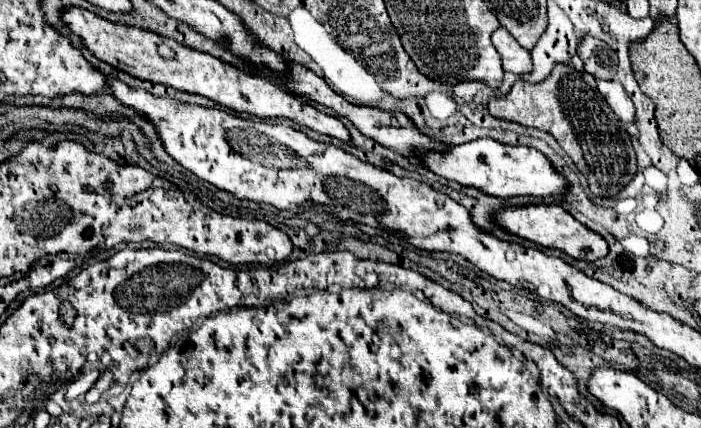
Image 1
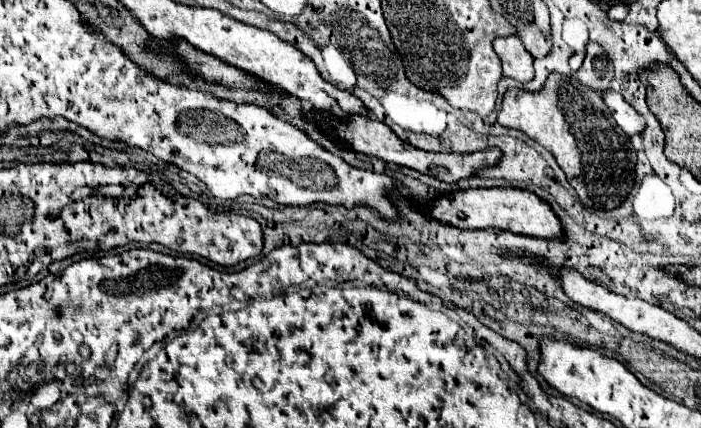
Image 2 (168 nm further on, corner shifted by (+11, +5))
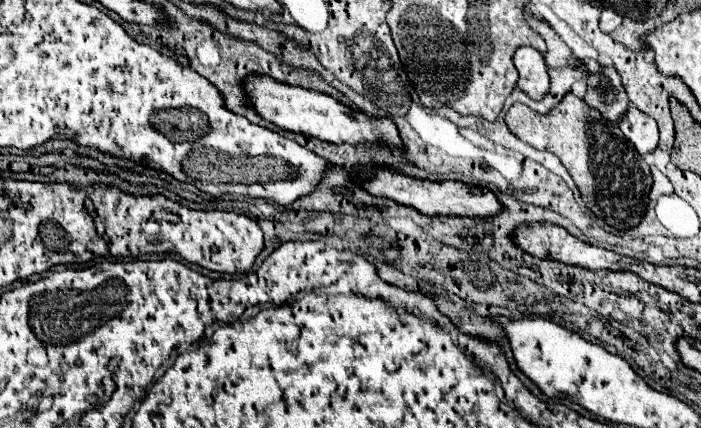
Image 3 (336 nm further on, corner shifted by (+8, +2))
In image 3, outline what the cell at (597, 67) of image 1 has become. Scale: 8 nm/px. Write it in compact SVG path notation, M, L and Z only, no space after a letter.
M612 66L602 68L600 74L588 76L588 92L584 102L590 108L600 110L600 114L610 122L618 122L620 116L624 116L628 110L628 98L620 76Z

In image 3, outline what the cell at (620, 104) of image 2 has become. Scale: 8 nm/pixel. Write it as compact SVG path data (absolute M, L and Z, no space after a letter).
M628 108L626 116L620 120L620 130L624 136L636 146L640 154L648 154L656 150L658 144L658 126L656 120L650 118L648 114L640 112L638 108Z

